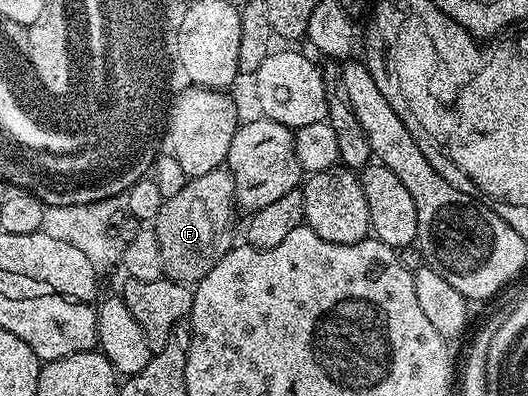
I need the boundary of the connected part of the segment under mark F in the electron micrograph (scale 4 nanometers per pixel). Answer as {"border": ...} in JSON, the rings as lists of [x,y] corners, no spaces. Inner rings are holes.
{"border":[[[215,167],[210,173],[202,173],[202,177],[189,179],[179,193],[165,199],[154,221],[158,249],[162,249],[163,278],[185,285],[200,283],[220,258],[232,250],[232,222],[236,215],[236,181],[224,167]]]}

